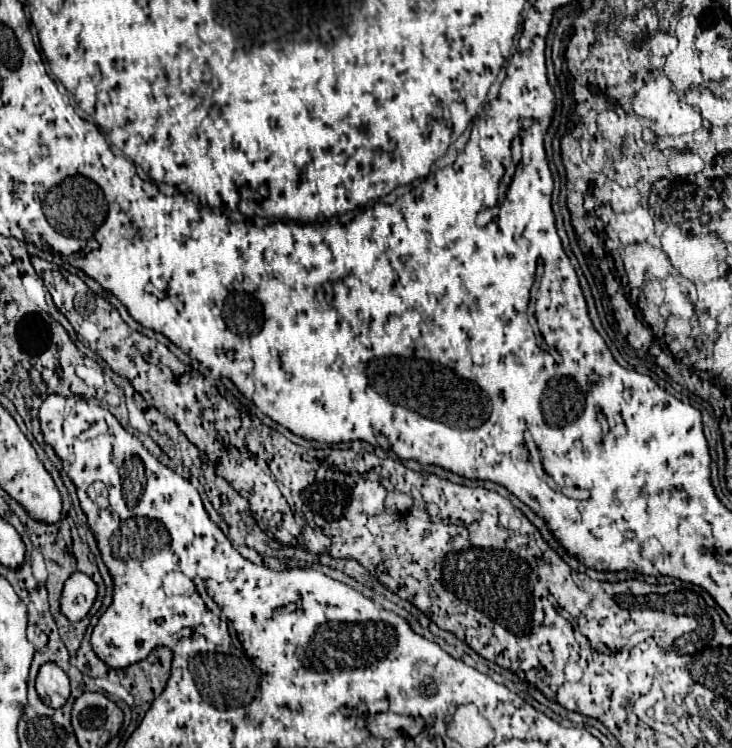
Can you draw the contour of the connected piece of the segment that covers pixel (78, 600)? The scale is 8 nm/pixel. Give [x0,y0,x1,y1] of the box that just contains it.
[60,571,98,621]

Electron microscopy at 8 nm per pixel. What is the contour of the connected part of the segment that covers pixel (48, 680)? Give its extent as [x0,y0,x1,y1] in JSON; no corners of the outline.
[36,663,70,709]

